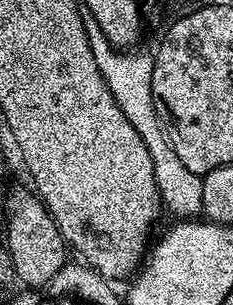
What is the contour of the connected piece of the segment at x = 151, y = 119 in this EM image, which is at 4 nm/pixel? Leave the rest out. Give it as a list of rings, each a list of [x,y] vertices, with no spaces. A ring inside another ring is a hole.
[[[92,18],[86,19],[88,45],[92,45],[92,57],[96,61],[96,69],[100,69],[100,77],[104,77],[106,88],[112,93],[116,105],[120,105],[120,113],[128,117],[132,129],[140,133],[140,141],[148,145],[148,157],[152,157],[152,173],[156,173],[156,189],[162,198],[163,208],[167,212],[178,215],[179,220],[194,221],[202,215],[204,205],[204,185],[202,176],[187,169],[180,157],[176,157],[176,149],[168,141],[166,131],[162,127],[160,117],[156,113],[156,105],[152,97],[153,58],[146,55],[130,55],[129,50],[115,49],[101,32],[100,25]]]

